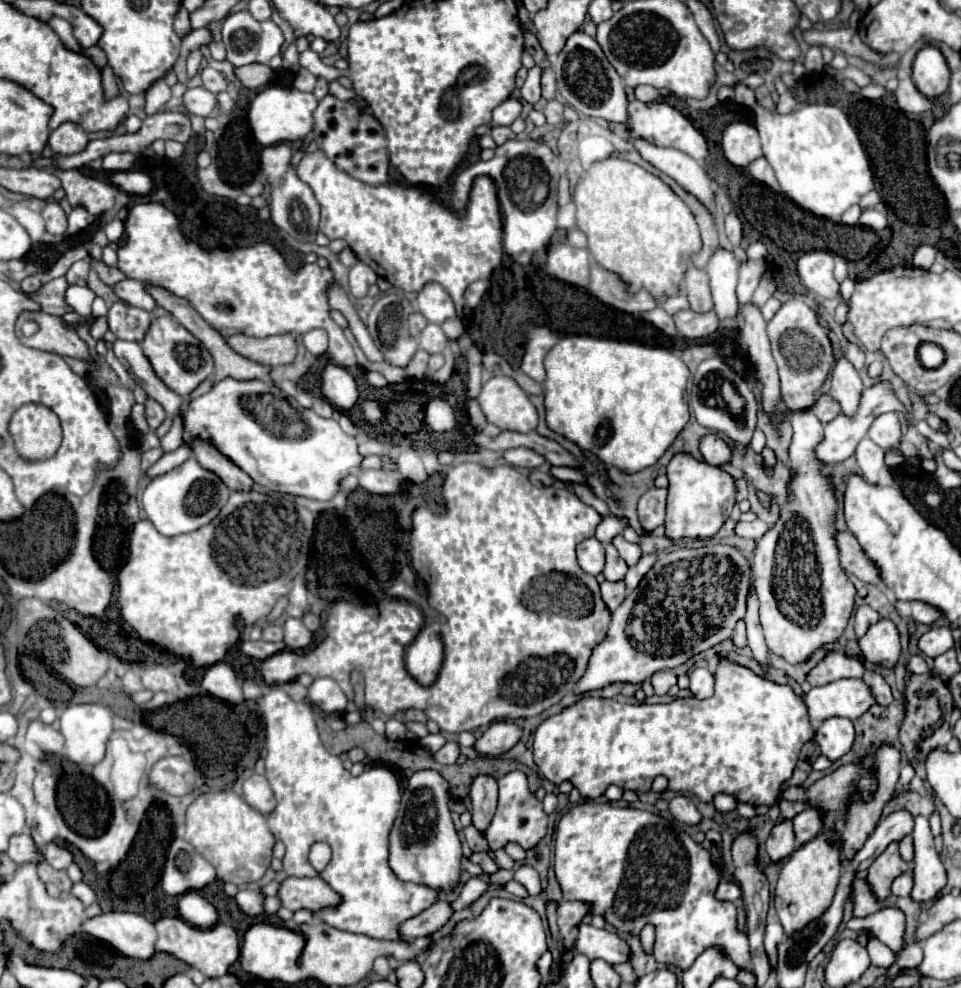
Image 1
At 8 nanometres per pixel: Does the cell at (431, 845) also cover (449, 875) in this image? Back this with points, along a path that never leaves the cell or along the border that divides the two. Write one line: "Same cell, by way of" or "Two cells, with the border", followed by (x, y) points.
Same cell, by way of (443, 874)

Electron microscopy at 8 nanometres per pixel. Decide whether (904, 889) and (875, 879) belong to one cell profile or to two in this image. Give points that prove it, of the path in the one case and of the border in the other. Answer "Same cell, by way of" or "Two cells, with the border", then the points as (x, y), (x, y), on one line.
Two cells, with the border (892, 895), (891, 885), (893, 884), (893, 881), (897, 877), (899, 877), (899, 875), (902, 875), (903, 873), (906, 873), (908, 870), (911, 869)

